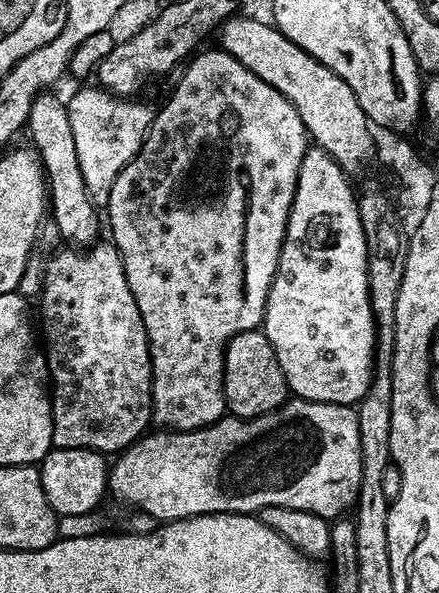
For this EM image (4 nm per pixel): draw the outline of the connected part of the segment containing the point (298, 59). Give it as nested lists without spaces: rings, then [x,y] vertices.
[[[243,16],[229,17],[223,22],[217,33],[218,48],[281,91],[281,95],[293,103],[297,115],[301,115],[308,138],[324,149],[344,173],[354,175],[362,167],[363,160],[374,154],[375,147],[369,135],[367,116],[361,111],[361,103],[357,103],[357,95],[353,95],[353,87],[349,87],[341,75],[329,71],[325,63],[297,47],[297,43],[290,41],[274,24],[267,22],[266,25],[255,17]]]

